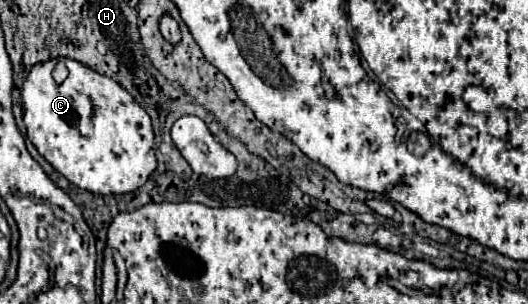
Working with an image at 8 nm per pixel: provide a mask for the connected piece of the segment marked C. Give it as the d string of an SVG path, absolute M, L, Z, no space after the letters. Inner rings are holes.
M50 59L40 65L34 65L22 85L22 109L26 135L38 153L70 183L80 189L112 195L112 193L130 193L146 183L148 175L156 169L154 155L154 131L148 113L136 103L136 99L122 89L114 79L96 73L88 65L82 65L74 59ZM58 61L64 61L68 67L68 79L56 83L52 71Z

